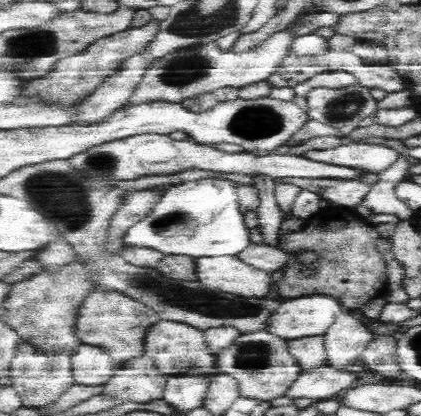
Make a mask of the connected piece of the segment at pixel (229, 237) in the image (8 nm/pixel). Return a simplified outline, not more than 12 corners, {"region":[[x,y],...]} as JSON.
{"region":[[183,182],[124,246],[237,256],[250,229],[235,182]]}

